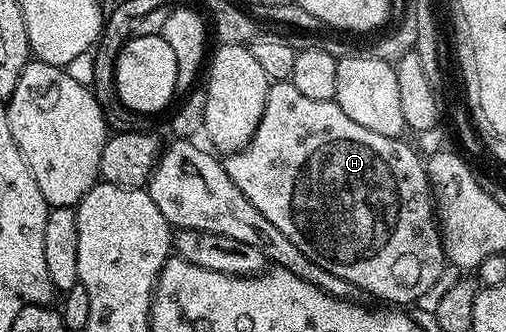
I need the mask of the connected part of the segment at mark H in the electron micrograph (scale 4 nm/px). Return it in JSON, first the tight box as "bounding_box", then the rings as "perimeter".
{"bounding_box":[222,80,446,307],"perimeter":[[[291,80],[272,81],[268,87],[268,98],[266,107],[262,111],[262,117],[254,135],[248,140],[248,144],[242,149],[237,149],[235,153],[227,154],[222,161],[223,167],[234,179],[238,191],[250,199],[253,207],[263,215],[298,251],[305,257],[310,258],[318,267],[326,271],[334,271],[334,275],[342,275],[350,283],[356,285],[357,290],[373,293],[376,297],[381,297],[381,302],[391,303],[396,307],[408,307],[419,302],[423,293],[428,293],[440,281],[440,276],[446,270],[446,258],[444,256],[444,242],[440,240],[440,230],[438,222],[434,216],[434,202],[432,200],[432,187],[428,184],[428,171],[425,162],[420,161],[420,157],[404,142],[400,137],[387,137],[378,135],[378,131],[370,131],[362,127],[362,123],[354,123],[342,107],[338,107],[335,100],[323,101],[322,99],[306,99],[294,87]]]}

